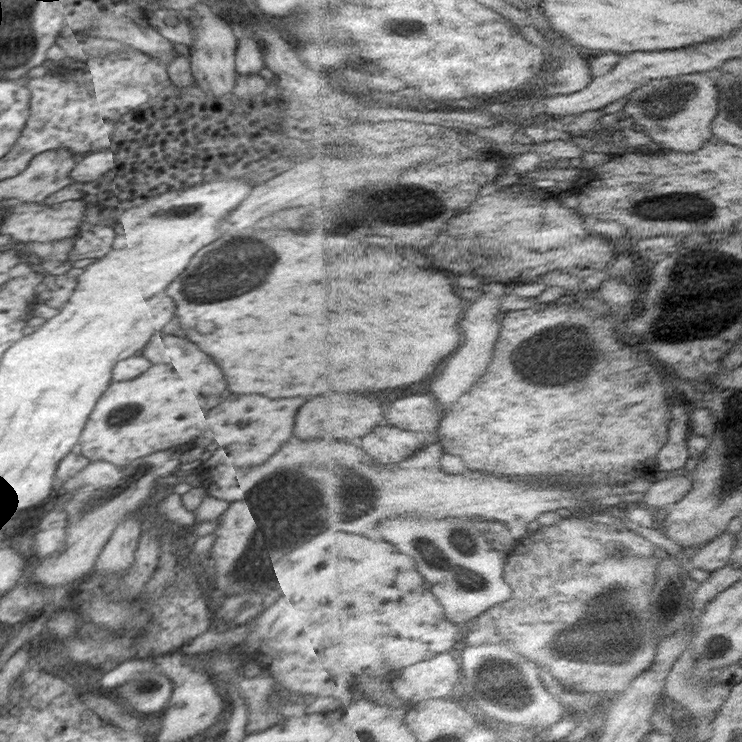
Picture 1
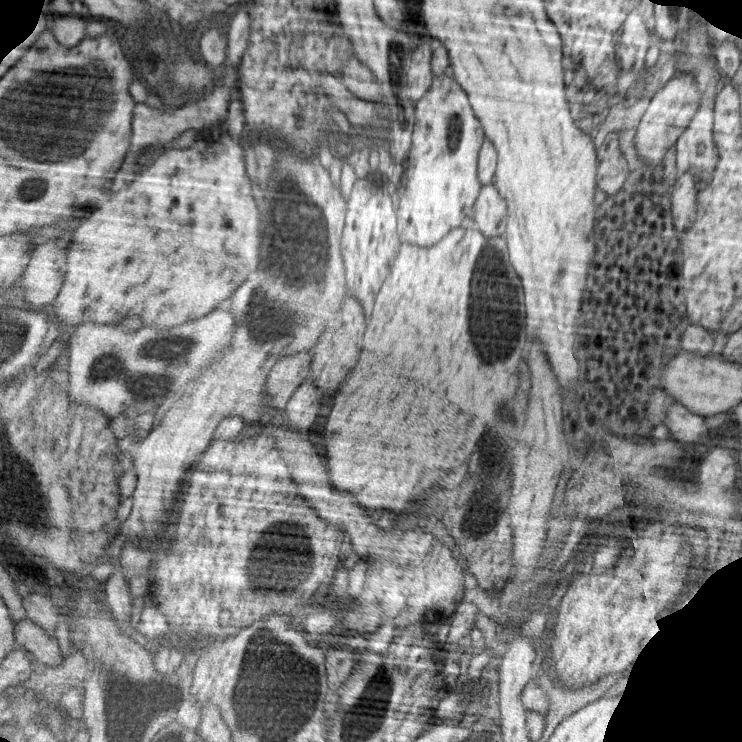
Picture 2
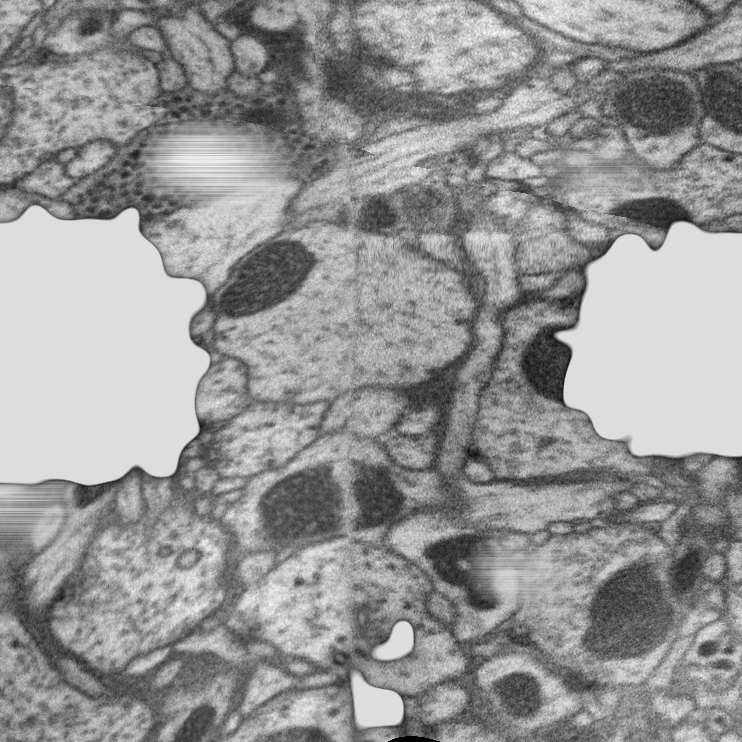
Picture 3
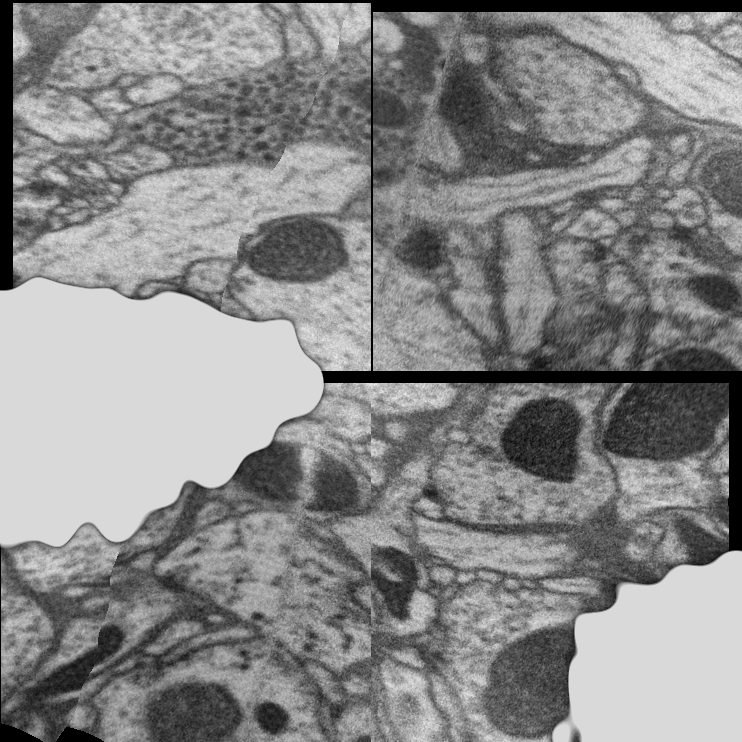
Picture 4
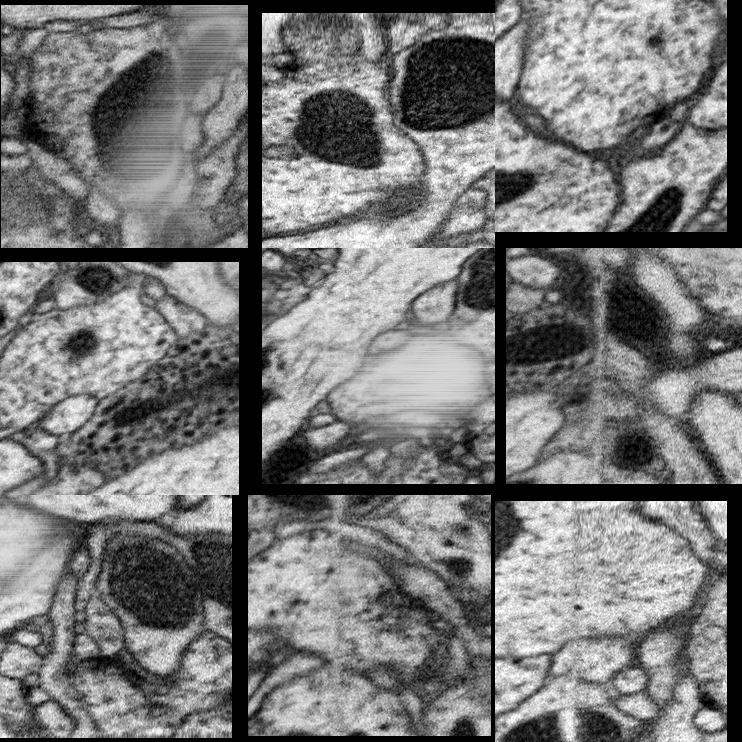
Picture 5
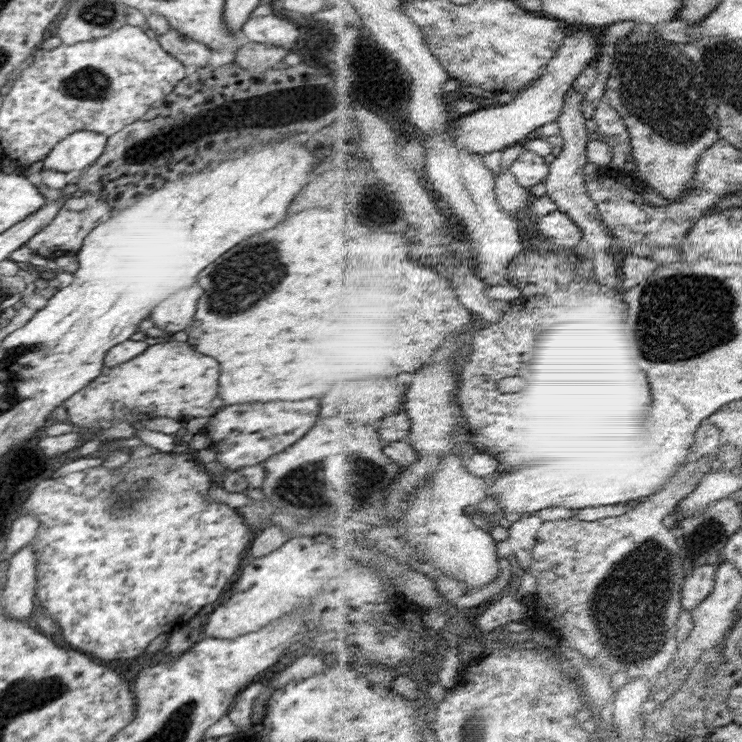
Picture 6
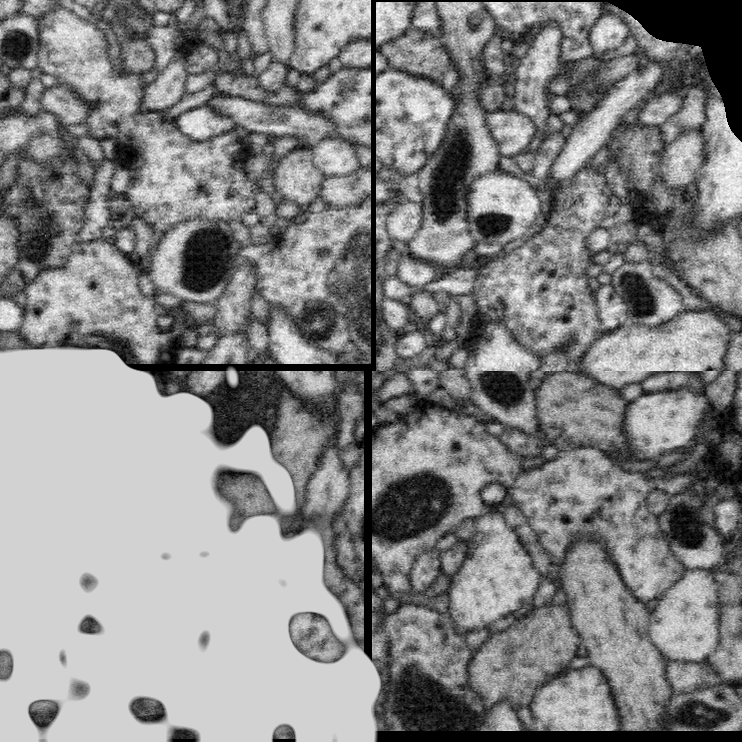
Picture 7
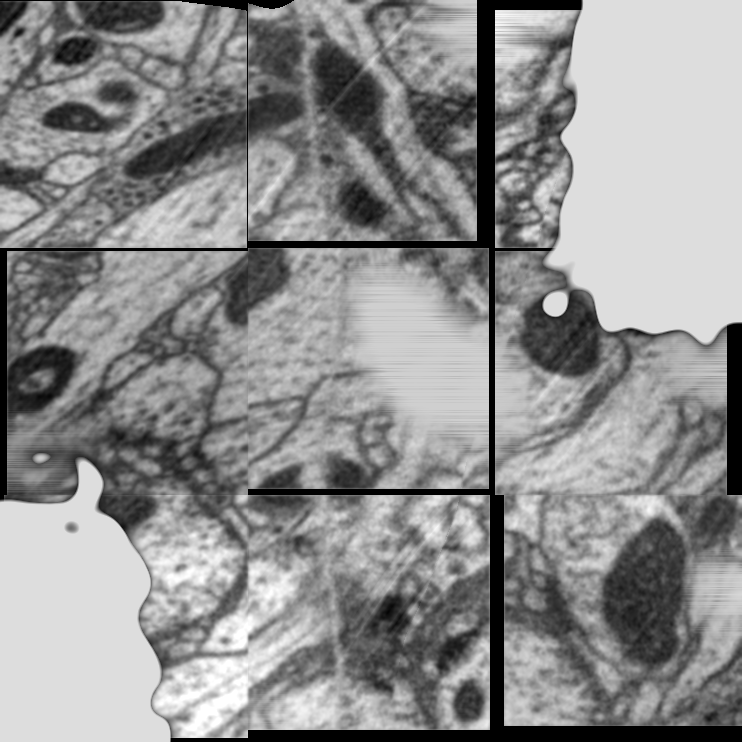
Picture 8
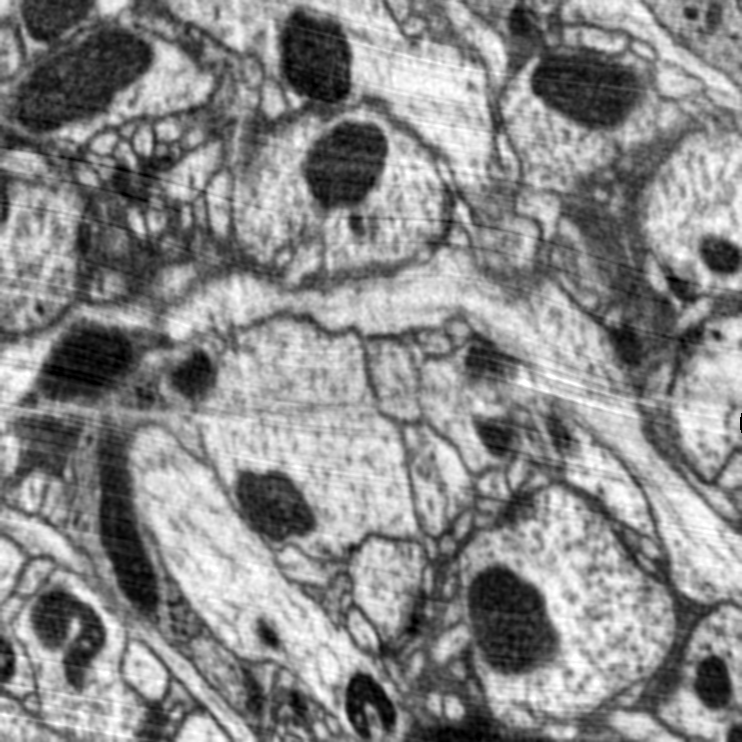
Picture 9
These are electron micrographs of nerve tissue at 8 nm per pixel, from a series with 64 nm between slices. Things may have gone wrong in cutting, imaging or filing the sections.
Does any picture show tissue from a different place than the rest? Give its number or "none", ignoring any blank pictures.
7

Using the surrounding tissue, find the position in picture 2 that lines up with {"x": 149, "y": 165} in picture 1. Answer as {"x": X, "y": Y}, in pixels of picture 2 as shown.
{"x": 620, "y": 258}

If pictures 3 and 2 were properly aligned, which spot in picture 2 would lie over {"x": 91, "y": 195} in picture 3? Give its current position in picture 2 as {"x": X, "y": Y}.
{"x": 658, "y": 178}

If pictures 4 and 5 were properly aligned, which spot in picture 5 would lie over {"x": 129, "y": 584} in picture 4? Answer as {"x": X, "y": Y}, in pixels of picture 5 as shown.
{"x": 674, "y": 141}

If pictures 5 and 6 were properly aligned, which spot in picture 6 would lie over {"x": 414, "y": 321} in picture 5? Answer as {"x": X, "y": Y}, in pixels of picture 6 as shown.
{"x": 153, "y": 332}

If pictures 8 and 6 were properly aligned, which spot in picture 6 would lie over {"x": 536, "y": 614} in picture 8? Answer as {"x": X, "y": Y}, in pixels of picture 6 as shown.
{"x": 530, "y": 630}

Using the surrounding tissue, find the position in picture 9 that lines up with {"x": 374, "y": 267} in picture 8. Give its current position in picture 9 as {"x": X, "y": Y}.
{"x": 264, "y": 384}

